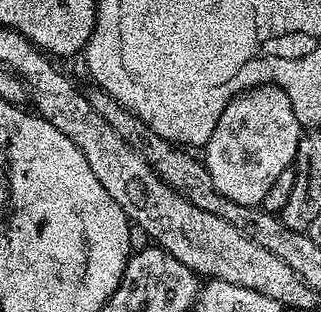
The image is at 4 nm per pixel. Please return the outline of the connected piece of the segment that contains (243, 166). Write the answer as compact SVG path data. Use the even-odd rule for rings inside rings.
M269 84L237 94L230 100L230 104L226 104L202 158L214 180L214 188L218 188L222 196L234 200L234 204L260 206L266 192L274 188L274 180L278 180L278 176L282 176L282 172L289 170L295 163L302 127L298 116L294 116L292 100L293 98L286 96L282 87Z

